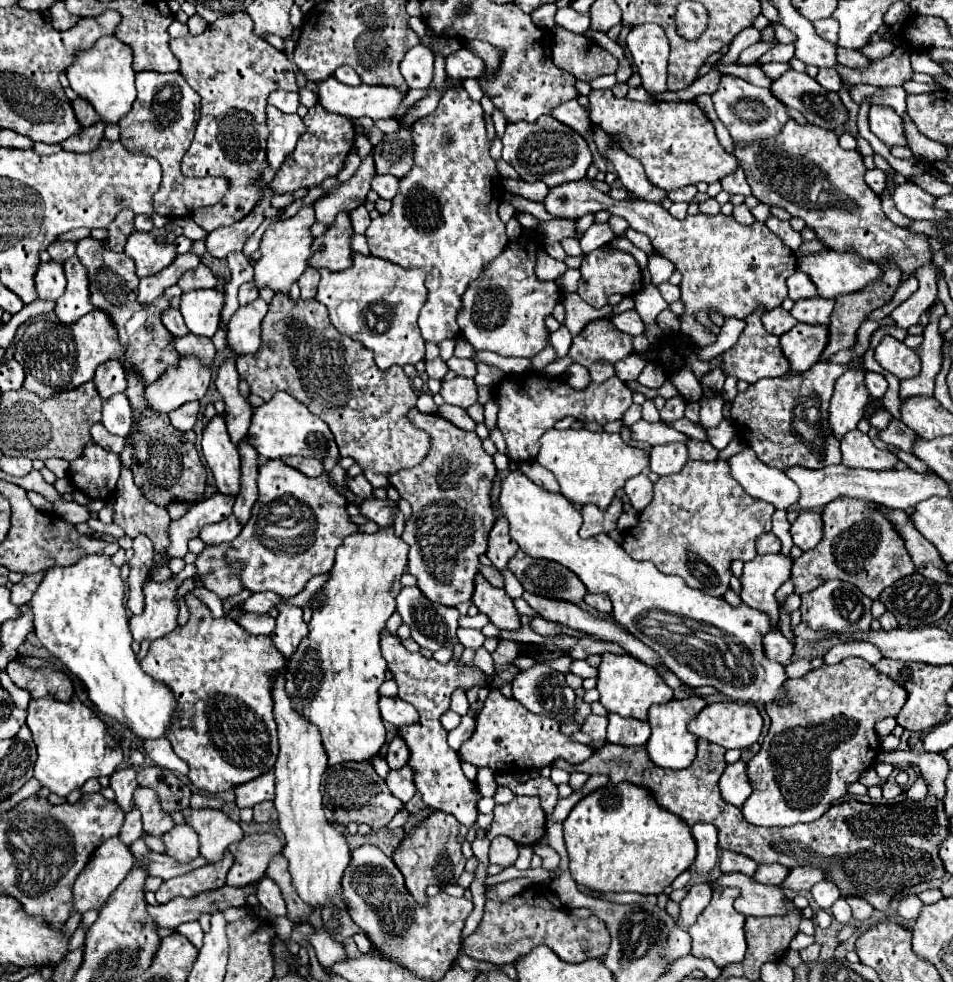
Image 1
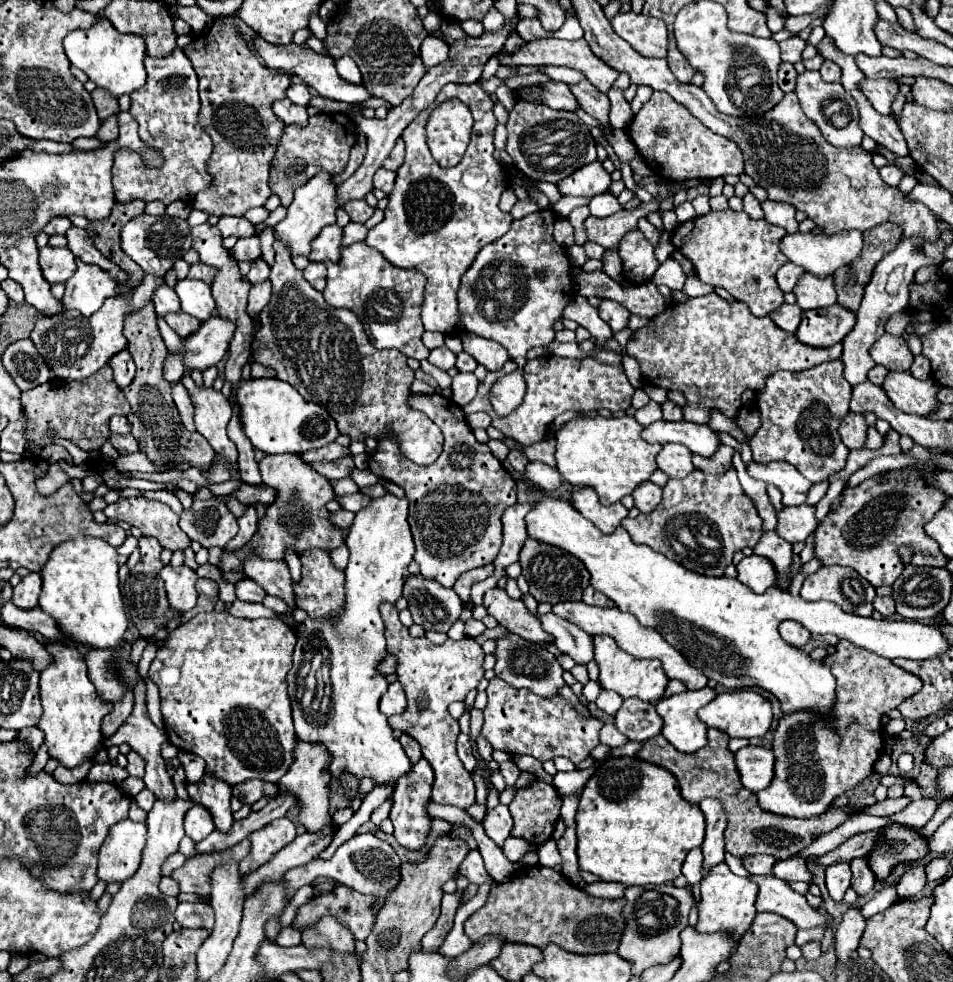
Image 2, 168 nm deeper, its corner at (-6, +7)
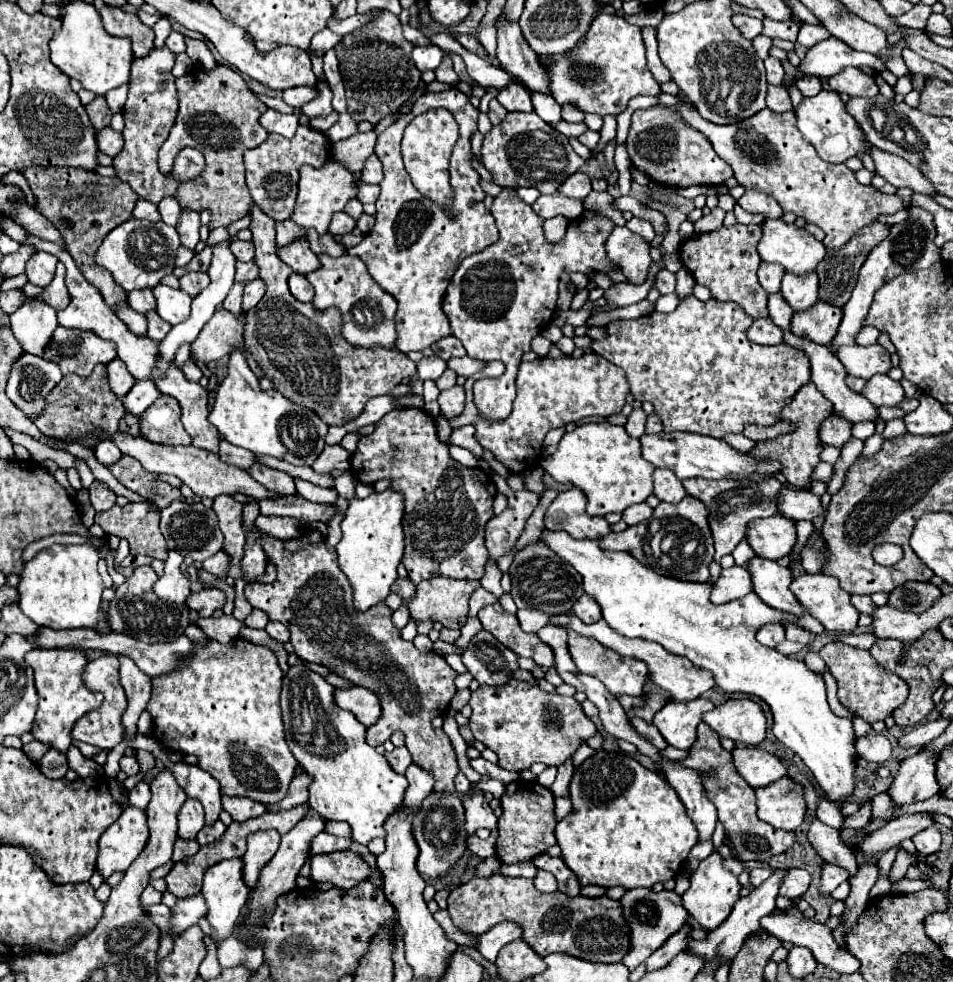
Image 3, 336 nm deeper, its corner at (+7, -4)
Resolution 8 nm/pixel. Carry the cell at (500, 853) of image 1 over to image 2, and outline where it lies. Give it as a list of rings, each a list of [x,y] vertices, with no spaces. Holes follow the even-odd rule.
[[[499,804],[497,808],[489,810],[487,816],[485,816],[485,820],[483,820],[483,826],[485,826],[487,836],[497,846],[503,846],[503,842],[511,836],[511,828],[513,828],[513,818],[511,818],[507,806]]]

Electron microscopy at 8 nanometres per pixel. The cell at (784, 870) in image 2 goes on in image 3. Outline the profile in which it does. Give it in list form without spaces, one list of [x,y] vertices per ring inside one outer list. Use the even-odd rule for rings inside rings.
[[[790,869],[788,875],[782,881],[780,895],[788,897],[788,899],[802,897],[806,893],[808,885],[810,885],[810,875],[808,875],[806,869]]]

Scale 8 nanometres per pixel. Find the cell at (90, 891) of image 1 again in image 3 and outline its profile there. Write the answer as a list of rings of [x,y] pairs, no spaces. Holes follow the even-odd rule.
[[[128,805],[122,815],[100,837],[96,865],[98,873],[108,879],[114,871],[126,871],[130,863],[144,851],[146,839],[146,811]]]

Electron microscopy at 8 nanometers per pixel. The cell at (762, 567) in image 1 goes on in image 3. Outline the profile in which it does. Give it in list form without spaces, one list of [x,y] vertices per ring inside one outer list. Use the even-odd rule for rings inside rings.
[[[744,567],[722,569],[720,577],[712,583],[710,601],[720,605],[720,603],[728,603],[730,599],[740,599],[750,591],[752,591],[752,581],[750,581],[750,573]]]

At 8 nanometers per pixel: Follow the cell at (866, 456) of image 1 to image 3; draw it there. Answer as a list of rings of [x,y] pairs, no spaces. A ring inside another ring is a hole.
[[[830,415],[828,419],[822,421],[818,435],[820,441],[834,447],[842,447],[852,437],[850,431],[852,431],[852,423],[846,423],[846,419],[838,419],[838,415]]]

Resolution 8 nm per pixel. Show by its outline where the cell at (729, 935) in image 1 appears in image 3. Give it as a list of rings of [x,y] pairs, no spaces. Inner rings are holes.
[[[714,851],[704,861],[700,861],[698,869],[690,875],[690,889],[682,895],[682,901],[684,901],[686,911],[692,915],[692,919],[700,927],[704,927],[706,931],[714,931],[730,915],[734,903],[740,897],[740,889],[742,889],[742,885],[738,883],[738,877],[724,867],[722,855]]]

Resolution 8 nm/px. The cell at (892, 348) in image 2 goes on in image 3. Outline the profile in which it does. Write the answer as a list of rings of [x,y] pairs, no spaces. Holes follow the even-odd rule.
[[[880,345],[838,347],[836,357],[842,361],[848,375],[860,379],[870,379],[876,373],[888,373],[888,369],[892,367],[890,353]]]

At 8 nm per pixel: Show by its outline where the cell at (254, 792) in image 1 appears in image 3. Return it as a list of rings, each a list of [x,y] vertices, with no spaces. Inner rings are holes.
[[[222,797],[222,807],[238,823],[266,813],[266,807],[262,803],[256,803],[256,801],[248,799],[248,797]]]

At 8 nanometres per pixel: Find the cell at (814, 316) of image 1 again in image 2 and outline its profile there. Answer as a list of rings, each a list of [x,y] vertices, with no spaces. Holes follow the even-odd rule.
[[[807,272],[807,276],[801,276],[793,294],[797,296],[797,306],[801,310],[829,308],[837,302],[833,278],[817,278],[809,272]]]

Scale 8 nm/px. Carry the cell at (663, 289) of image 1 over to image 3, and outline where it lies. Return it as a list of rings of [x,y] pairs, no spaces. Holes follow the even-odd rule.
[[[662,269],[662,271],[658,273],[658,277],[656,277],[656,287],[658,287],[658,291],[660,291],[662,295],[672,293],[672,291],[676,289],[676,275],[670,273],[670,271],[666,271],[666,269]]]

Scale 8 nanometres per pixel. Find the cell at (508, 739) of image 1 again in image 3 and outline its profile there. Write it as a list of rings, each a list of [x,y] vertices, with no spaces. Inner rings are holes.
[[[512,679],[506,687],[480,685],[470,697],[470,729],[474,739],[498,755],[498,763],[508,771],[530,769],[532,763],[560,765],[596,733],[596,725],[582,711],[574,697],[562,697],[556,691],[546,693],[538,685]]]

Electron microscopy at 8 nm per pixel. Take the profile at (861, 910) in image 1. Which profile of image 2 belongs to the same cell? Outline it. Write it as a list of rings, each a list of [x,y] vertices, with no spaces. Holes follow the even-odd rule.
[[[857,858],[851,862],[851,870],[853,870],[853,880],[851,880],[851,888],[859,894],[859,896],[867,896],[873,886],[875,886],[875,876],[867,866],[865,858]]]

